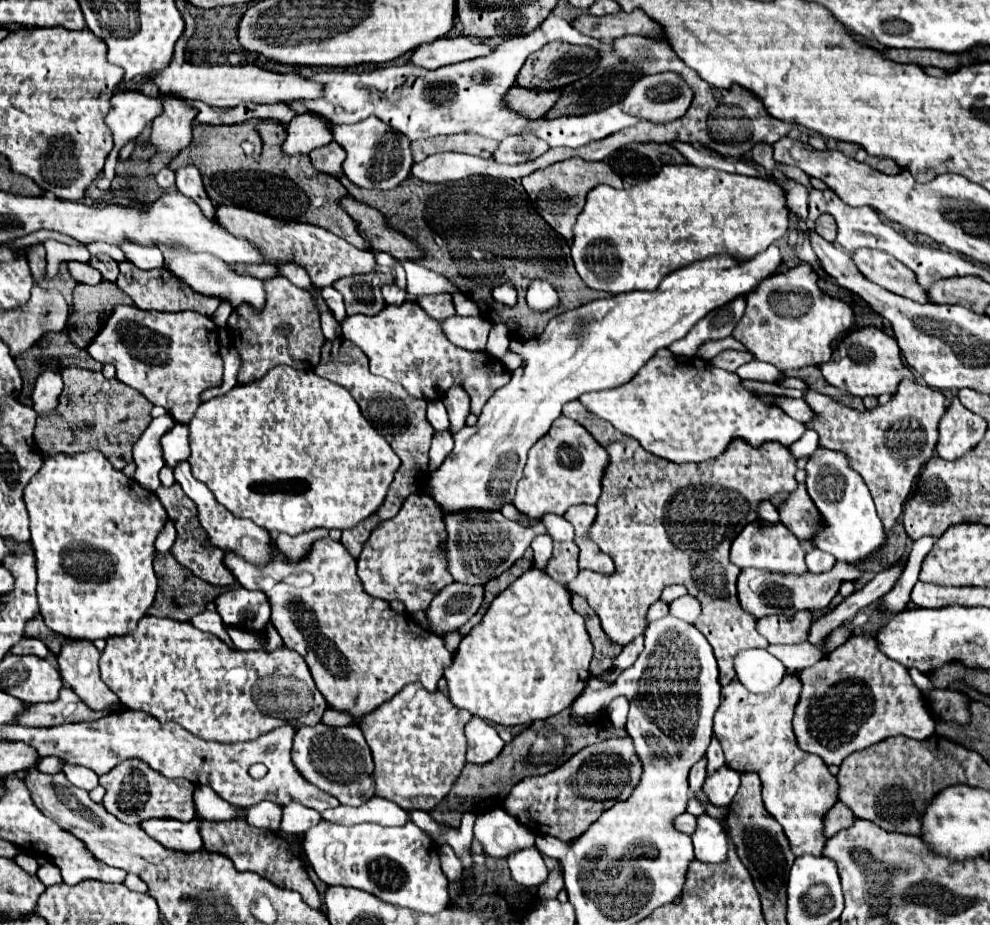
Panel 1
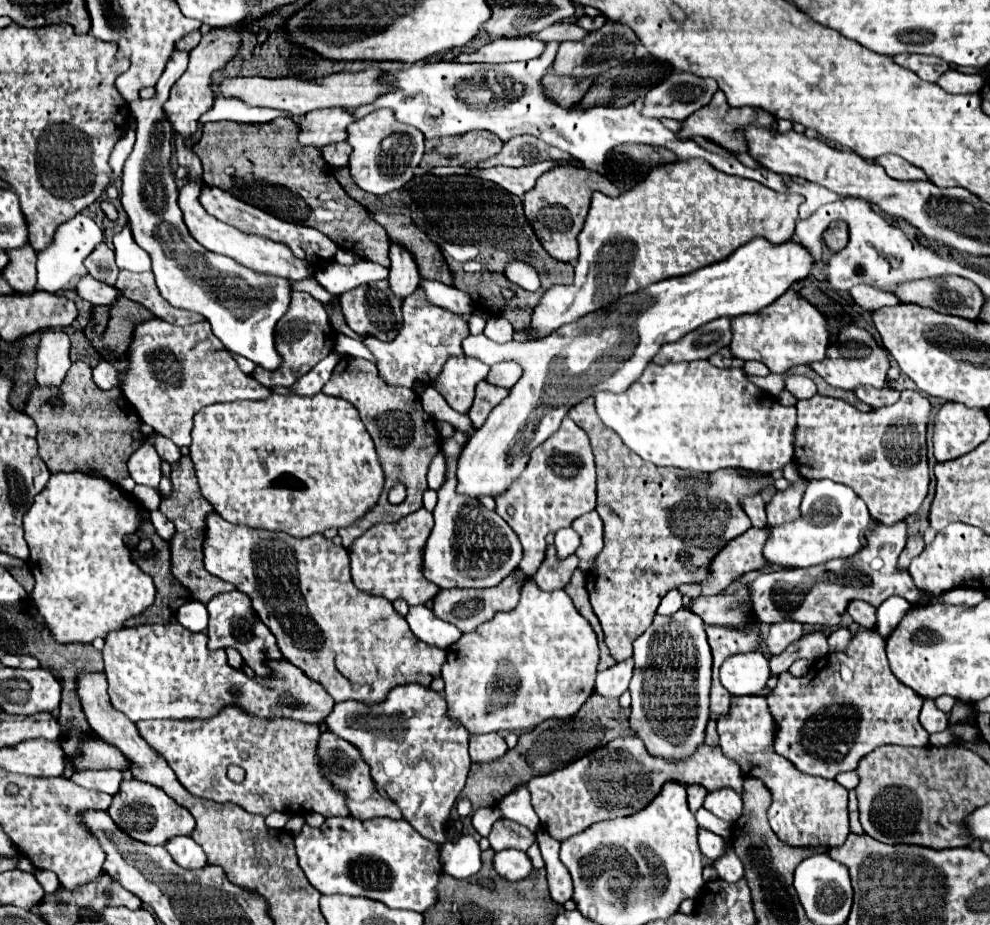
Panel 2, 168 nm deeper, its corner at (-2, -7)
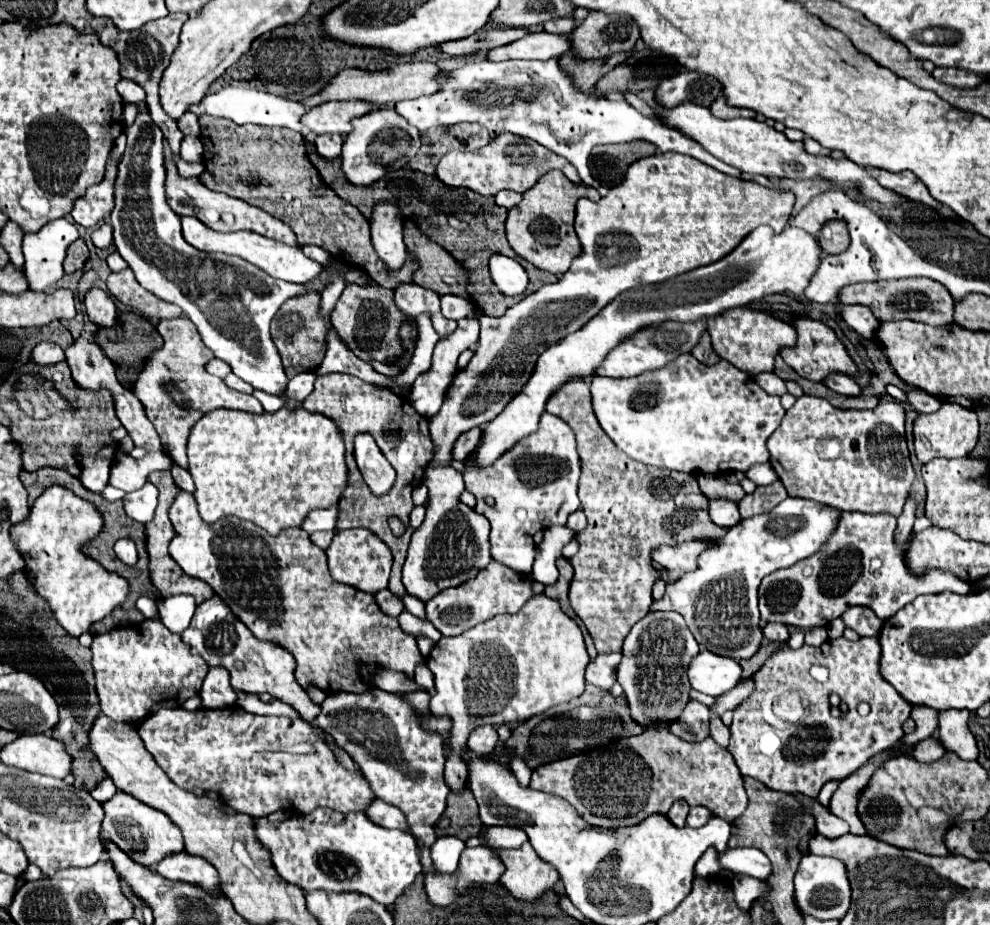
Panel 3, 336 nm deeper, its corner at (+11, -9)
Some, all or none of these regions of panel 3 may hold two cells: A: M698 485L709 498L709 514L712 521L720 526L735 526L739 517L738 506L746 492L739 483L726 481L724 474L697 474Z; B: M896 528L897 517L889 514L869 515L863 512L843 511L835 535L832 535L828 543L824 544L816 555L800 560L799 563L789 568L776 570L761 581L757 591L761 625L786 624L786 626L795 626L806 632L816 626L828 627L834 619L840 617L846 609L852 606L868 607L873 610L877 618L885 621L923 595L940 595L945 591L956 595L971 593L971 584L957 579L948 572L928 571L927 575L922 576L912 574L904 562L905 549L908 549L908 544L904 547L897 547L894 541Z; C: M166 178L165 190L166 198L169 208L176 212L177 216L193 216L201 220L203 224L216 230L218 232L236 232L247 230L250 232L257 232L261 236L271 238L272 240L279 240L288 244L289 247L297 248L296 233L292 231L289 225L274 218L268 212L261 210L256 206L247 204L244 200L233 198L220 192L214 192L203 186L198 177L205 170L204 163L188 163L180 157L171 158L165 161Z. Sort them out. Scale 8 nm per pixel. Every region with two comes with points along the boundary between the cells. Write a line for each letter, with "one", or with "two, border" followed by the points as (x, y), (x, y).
A: two, border (709, 500), (713, 498), (727, 499), (736, 505)
B: one
C: two, border (174, 158), (176, 171), (181, 176), (196, 177)

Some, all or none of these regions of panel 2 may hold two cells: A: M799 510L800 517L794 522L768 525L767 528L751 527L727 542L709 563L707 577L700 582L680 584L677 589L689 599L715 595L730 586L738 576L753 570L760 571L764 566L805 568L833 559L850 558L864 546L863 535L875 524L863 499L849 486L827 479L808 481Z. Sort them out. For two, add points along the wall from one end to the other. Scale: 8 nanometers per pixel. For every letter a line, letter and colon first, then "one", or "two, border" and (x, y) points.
A: two, border (767, 528), (768, 537), (762, 545), (764, 565)

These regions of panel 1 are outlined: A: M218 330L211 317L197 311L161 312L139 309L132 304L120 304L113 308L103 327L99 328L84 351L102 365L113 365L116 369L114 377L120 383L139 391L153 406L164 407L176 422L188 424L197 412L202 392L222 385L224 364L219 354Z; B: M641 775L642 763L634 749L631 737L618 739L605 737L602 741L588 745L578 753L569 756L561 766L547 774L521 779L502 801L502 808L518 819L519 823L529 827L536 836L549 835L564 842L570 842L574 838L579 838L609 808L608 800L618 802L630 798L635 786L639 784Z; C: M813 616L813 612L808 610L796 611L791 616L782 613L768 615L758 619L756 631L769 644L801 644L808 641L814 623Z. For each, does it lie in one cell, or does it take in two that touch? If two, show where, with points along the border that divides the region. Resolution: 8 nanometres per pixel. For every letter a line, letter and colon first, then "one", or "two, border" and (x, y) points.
A: one
B: one
C: one

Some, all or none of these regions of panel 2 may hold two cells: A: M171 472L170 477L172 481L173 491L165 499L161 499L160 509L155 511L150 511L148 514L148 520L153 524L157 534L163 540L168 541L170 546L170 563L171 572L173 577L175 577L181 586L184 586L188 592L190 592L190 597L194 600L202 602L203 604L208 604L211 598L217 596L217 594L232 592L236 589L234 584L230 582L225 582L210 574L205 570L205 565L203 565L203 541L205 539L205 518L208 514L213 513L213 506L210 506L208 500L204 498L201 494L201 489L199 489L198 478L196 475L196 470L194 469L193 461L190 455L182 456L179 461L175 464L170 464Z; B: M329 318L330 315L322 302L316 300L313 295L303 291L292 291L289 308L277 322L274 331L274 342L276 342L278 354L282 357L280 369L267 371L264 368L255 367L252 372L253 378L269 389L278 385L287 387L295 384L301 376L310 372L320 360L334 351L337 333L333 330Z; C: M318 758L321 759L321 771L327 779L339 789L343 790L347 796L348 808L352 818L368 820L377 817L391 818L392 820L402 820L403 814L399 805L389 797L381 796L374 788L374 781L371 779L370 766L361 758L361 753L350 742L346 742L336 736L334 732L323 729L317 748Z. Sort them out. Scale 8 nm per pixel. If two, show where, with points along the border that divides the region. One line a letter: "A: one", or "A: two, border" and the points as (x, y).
A: two, border (160, 508), (160, 511), (174, 526), (174, 532), (167, 540)
B: one
C: one

